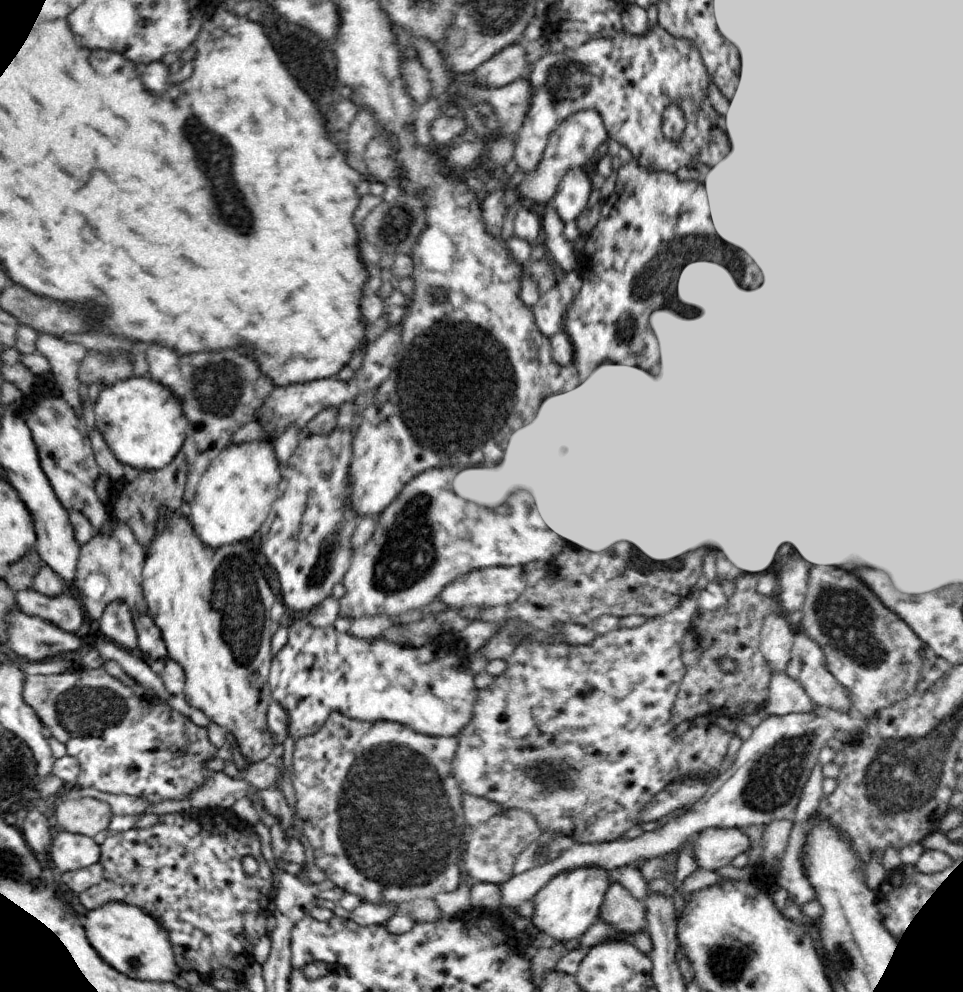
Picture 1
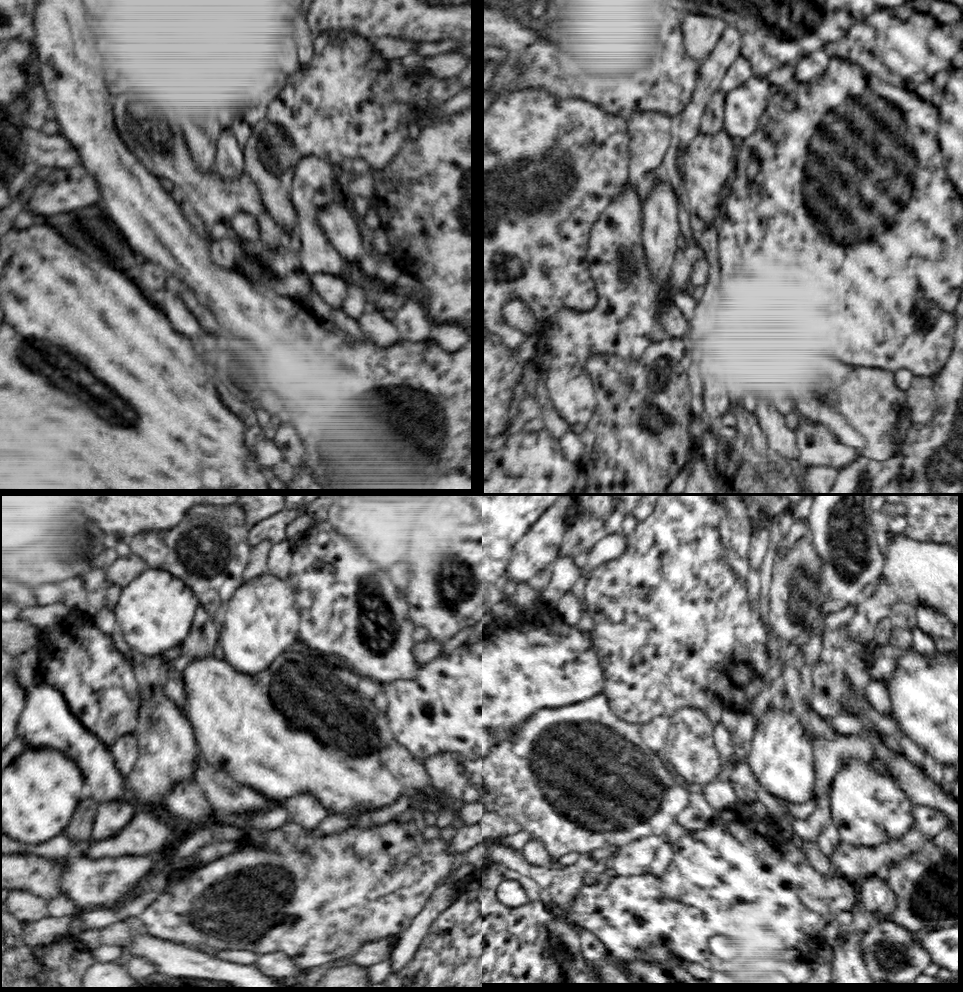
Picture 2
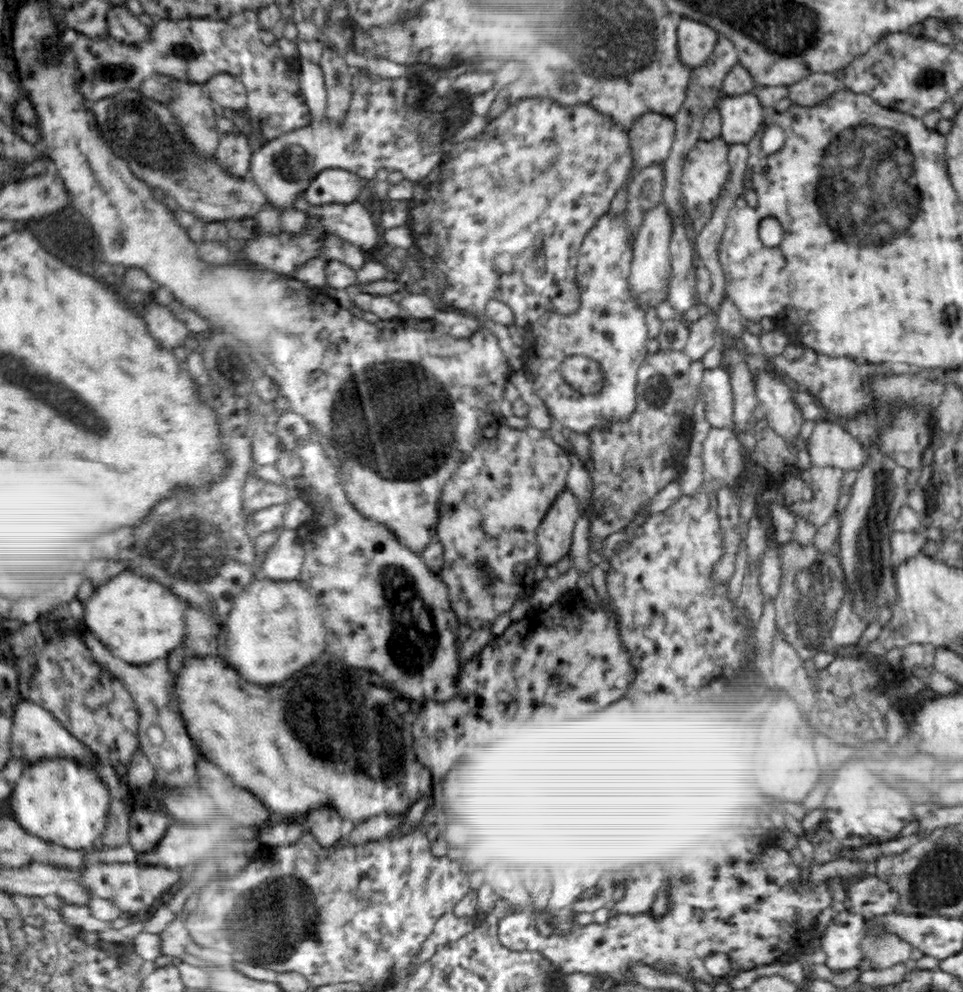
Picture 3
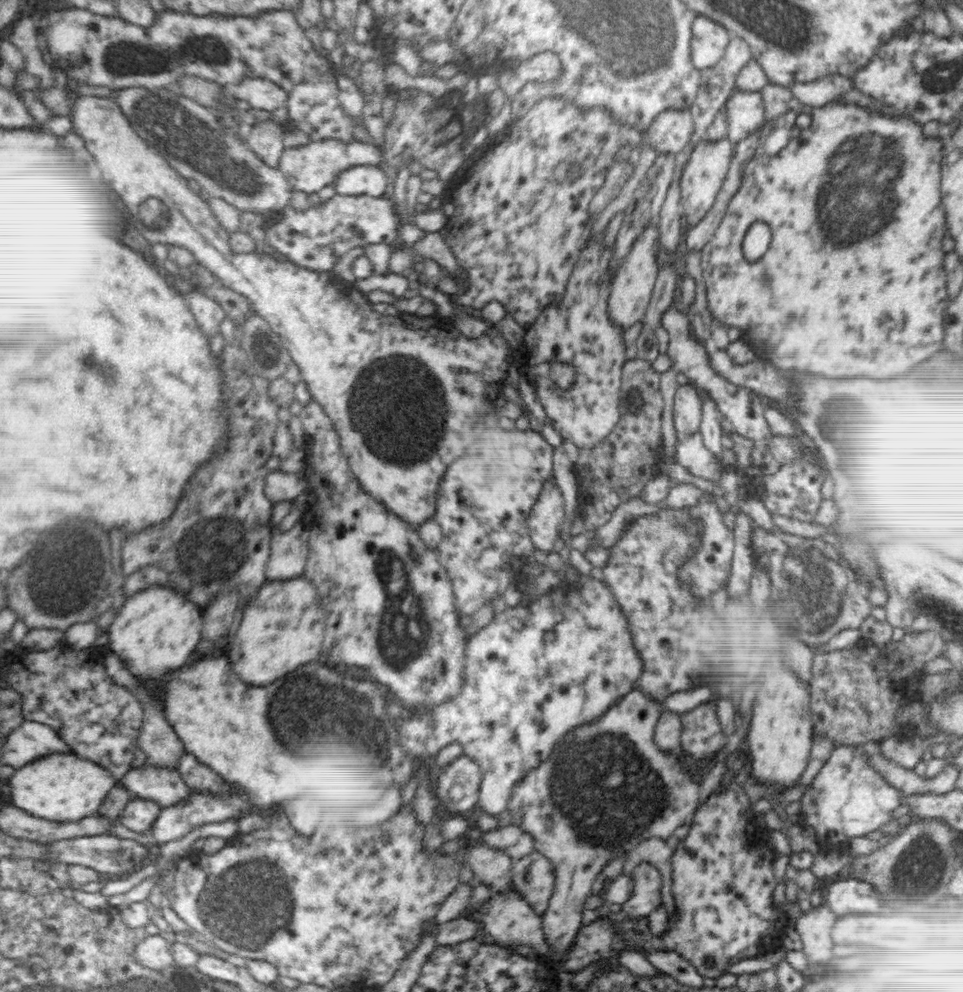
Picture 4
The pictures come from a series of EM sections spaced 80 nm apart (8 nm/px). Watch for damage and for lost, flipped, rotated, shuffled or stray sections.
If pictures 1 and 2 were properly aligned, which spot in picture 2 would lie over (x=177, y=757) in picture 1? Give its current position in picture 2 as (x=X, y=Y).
(x=382, y=873)

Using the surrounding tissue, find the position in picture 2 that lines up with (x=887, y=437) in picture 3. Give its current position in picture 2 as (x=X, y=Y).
(x=862, y=435)

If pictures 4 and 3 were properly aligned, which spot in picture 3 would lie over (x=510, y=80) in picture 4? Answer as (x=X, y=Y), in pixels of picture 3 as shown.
(x=479, y=88)

